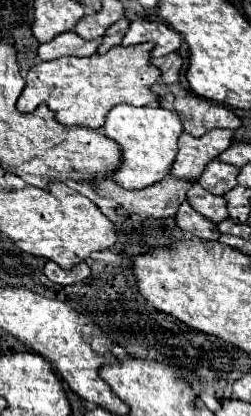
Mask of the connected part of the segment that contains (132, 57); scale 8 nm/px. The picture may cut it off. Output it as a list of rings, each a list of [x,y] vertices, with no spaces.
[[[143,43],[135,47],[113,47],[105,55],[91,57],[59,57],[55,61],[37,63],[29,69],[27,85],[17,101],[21,113],[31,113],[39,103],[47,103],[55,111],[59,123],[99,129],[105,123],[107,113],[121,103],[145,107],[159,103],[159,95],[151,91],[151,85],[159,79],[159,69],[151,63],[151,51],[155,43]]]

